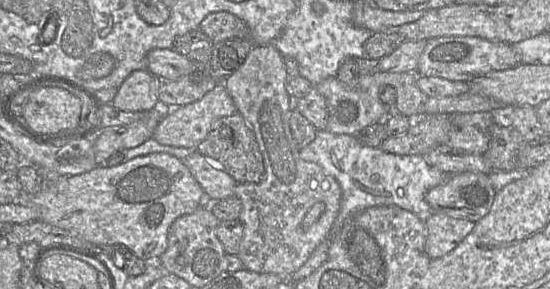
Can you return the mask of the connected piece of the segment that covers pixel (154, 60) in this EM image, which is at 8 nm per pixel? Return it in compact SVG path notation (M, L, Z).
M152 49L147 54L148 71L156 76L177 80L195 70L195 63L173 49Z

